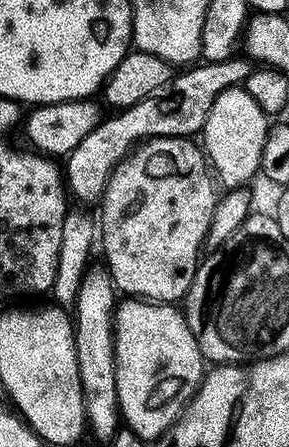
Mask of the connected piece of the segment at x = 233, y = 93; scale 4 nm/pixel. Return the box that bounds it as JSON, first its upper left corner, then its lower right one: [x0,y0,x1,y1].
[204,87,271,189]

